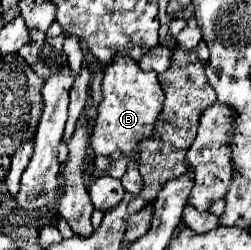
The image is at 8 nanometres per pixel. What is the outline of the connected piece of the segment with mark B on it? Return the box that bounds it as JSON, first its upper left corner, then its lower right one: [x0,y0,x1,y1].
[91,56,163,156]

